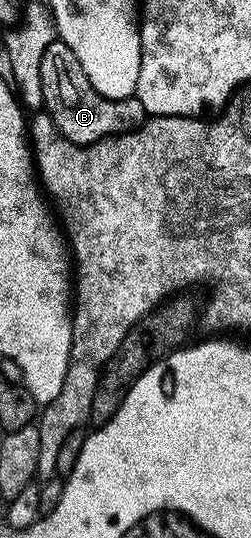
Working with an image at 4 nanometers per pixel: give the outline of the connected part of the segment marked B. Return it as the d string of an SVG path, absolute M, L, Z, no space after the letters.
M54 44L45 52L41 63L41 85L45 112L53 120L55 129L78 146L92 146L94 142L104 142L107 138L132 134L149 118L137 96L125 100L109 100L101 96L97 88L93 88L89 76L85 76L81 60L77 60L71 49L62 44Z

